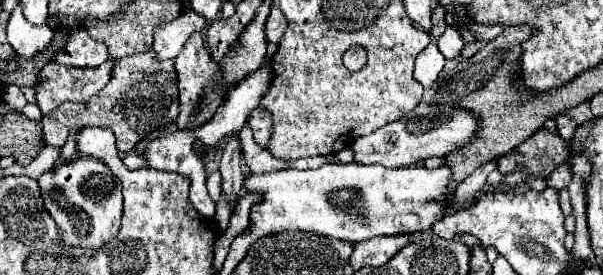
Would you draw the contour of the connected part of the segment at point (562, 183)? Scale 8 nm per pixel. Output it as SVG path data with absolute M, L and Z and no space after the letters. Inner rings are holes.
M564 161L562 165L558 165L558 167L554 169L554 173L548 177L548 187L566 189L568 183L570 183L570 179L572 179L572 175L574 175L570 169L572 169L572 167L570 167L568 161Z

